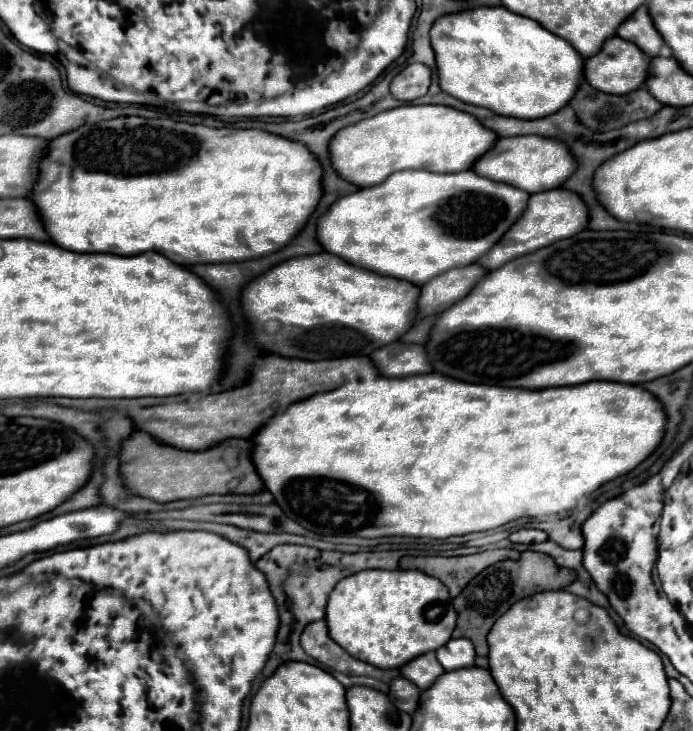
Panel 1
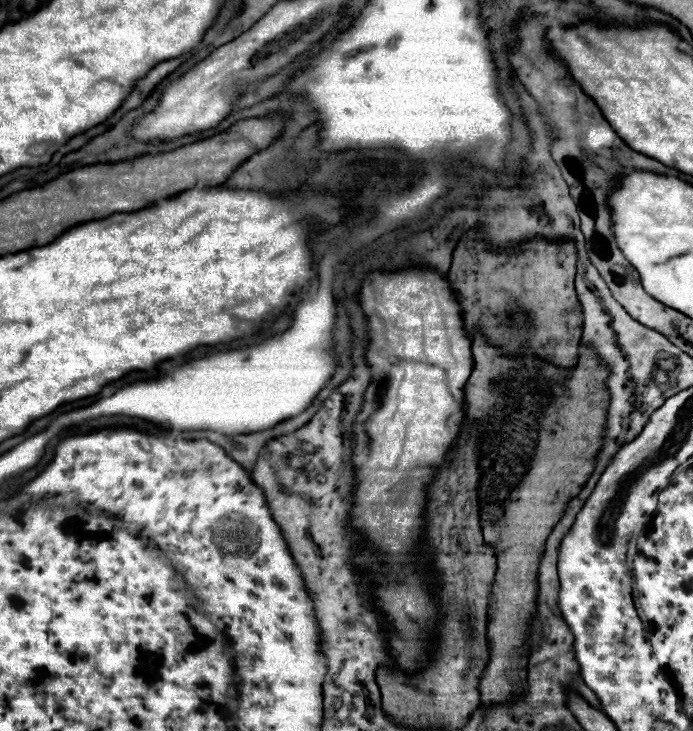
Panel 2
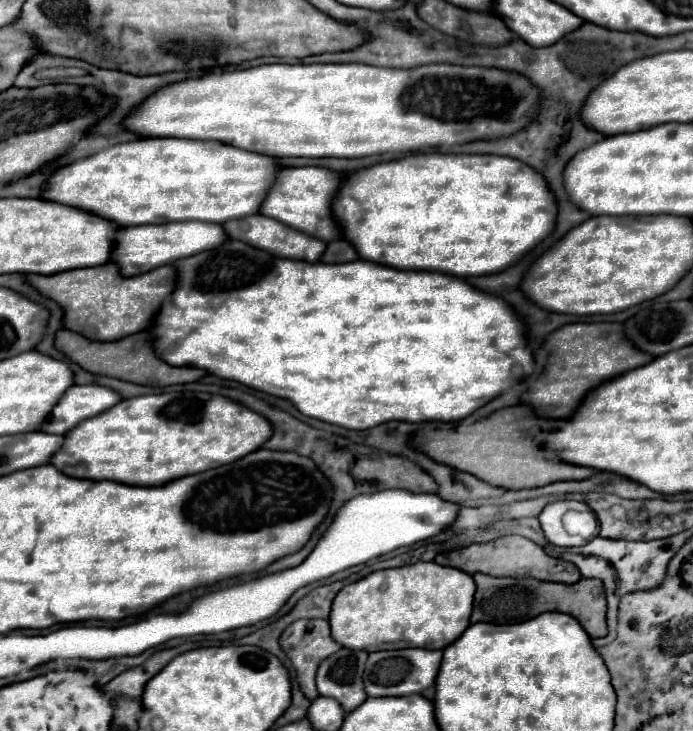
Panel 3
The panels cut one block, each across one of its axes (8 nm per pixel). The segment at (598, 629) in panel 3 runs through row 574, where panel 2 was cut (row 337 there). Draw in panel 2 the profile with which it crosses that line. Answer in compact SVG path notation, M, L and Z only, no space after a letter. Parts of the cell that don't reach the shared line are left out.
M480 328L474 332L472 342L474 354L474 372L466 384L466 414L474 422L478 434L480 456L480 482L478 482L478 504L480 504L480 524L484 542L502 546L502 554L496 556L498 572L496 582L492 584L492 606L488 612L488 648L490 662L480 680L482 706L506 704L510 698L526 694L526 662L530 654L530 628L536 616L536 598L538 598L538 568L544 554L544 542L562 518L568 502L582 490L590 478L596 456L602 448L606 434L606 416L610 406L610 392L606 380L610 370L600 362L598 354L582 346L578 362L572 370L554 366L534 354L528 356L510 356L500 348L492 346Z

